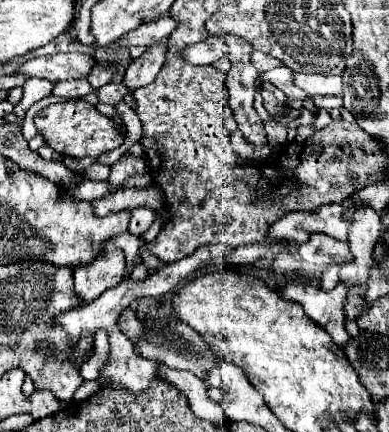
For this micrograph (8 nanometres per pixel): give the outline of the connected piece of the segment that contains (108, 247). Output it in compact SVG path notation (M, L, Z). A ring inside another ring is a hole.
M113 241L105 243L103 253L89 265L81 265L75 269L75 293L83 303L91 303L103 291L119 285L123 281L125 257L123 251L113 245Z

